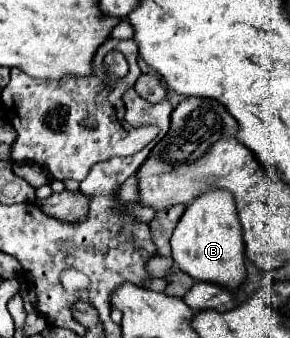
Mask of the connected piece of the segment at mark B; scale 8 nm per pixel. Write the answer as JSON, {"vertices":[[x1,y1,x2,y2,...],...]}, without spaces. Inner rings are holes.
{"vertices":[[210,190,186,206,174,234,172,258,182,272,198,282,210,282,228,290,238,290,246,282,246,256,242,242,242,226,234,206,234,198,224,190]]}

